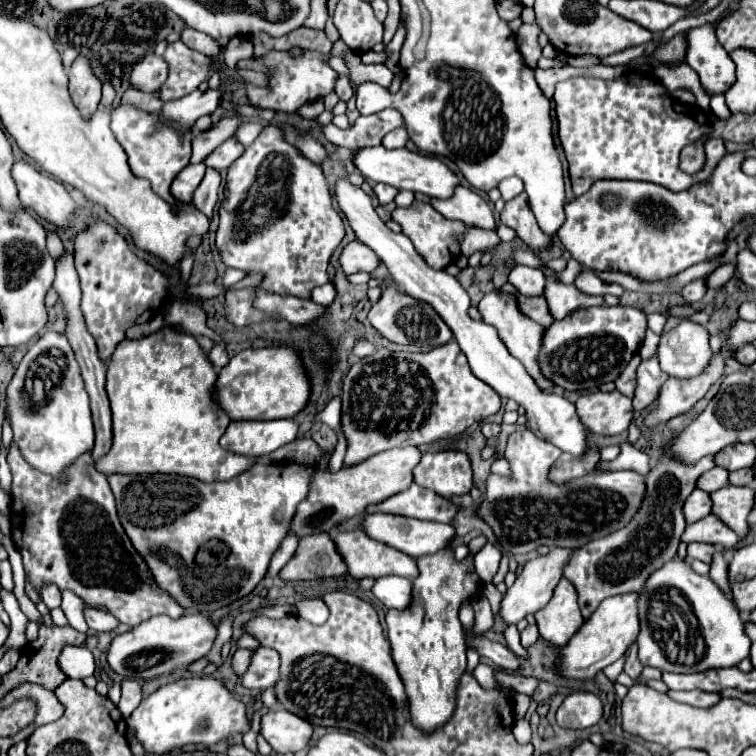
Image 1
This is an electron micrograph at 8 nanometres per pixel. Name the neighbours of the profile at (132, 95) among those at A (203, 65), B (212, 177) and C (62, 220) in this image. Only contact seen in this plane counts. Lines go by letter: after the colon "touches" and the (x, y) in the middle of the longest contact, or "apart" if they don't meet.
A: touches (160, 96)
B: apart
C: apart

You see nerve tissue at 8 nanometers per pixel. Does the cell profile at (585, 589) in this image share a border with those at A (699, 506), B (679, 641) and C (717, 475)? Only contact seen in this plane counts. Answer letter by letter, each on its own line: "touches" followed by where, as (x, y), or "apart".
A: touches (683, 505)
B: touches (654, 570)
C: touches (703, 473)

